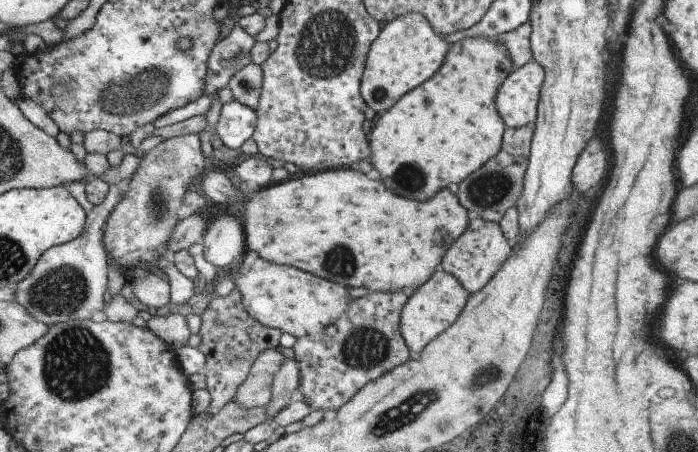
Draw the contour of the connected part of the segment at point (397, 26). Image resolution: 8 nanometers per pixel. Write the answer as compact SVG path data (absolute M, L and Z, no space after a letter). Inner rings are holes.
M407 14L385 22L379 40L375 40L371 46L365 66L367 70L363 76L363 98L367 100L369 108L373 108L377 116L391 110L399 98L437 74L437 70L443 66L443 60L447 58L447 50L449 44L445 44L439 34L433 32L429 20L421 14Z

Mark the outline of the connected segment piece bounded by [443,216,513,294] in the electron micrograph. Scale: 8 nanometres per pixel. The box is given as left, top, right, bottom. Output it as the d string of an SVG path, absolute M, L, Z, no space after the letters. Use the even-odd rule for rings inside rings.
M471 216L467 230L459 238L455 238L455 242L445 252L447 256L443 256L443 270L453 274L469 294L475 294L495 276L495 272L501 268L501 264L511 254L511 250L513 250L511 246L513 244L509 244L509 240L499 230L499 224L485 222L477 216Z

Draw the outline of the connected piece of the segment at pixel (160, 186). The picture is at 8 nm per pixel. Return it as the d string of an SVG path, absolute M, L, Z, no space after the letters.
M183 136L161 142L151 152L145 152L145 158L139 160L137 172L131 176L125 198L109 218L107 230L105 230L105 248L109 254L109 260L115 262L115 268L123 274L129 274L131 278L125 278L125 282L133 288L133 282L139 282L143 278L149 278L153 272L149 266L157 266L161 258L173 258L171 256L171 240L175 236L175 230L181 224L181 210L185 204L181 202L187 194L189 186L205 172L205 156L203 156L203 138L201 136Z

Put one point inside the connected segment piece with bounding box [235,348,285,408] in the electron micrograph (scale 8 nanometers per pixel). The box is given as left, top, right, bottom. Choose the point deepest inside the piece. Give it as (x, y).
(258, 389)

